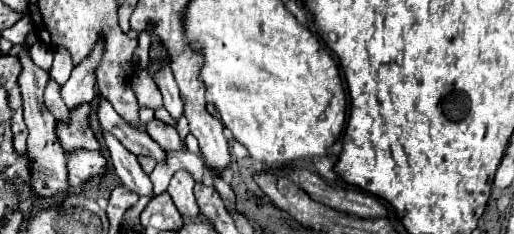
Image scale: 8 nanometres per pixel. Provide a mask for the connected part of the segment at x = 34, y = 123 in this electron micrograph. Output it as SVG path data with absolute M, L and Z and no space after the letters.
M27 39L21 43L25 47L23 53L19 53L19 63L21 63L21 75L19 75L19 87L23 95L23 113L25 113L25 123L29 129L29 139L27 139L27 149L29 157L33 161L33 187L37 195L41 197L53 197L59 193L69 191L69 171L65 169L65 153L61 145L57 145L57 135L55 135L55 117L47 111L43 103L43 89L47 85L49 73L41 67L37 67L31 59L31 45Z

